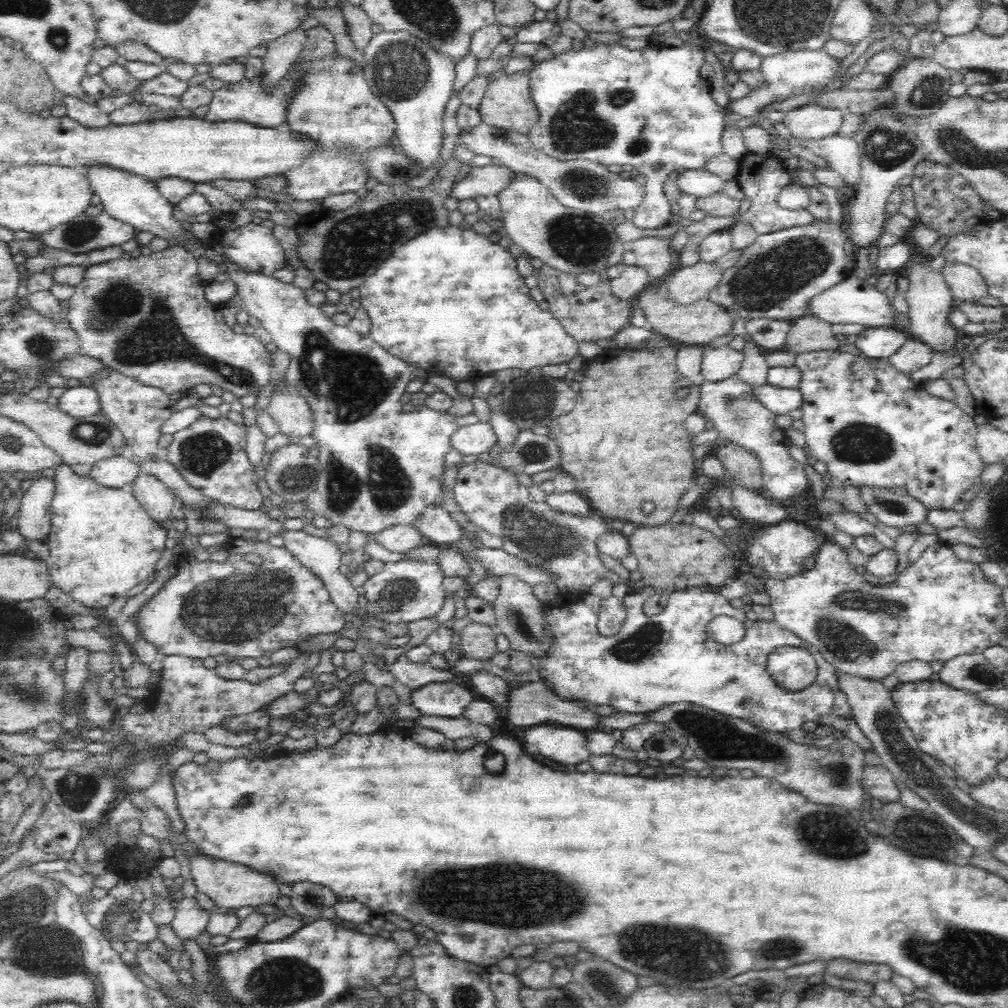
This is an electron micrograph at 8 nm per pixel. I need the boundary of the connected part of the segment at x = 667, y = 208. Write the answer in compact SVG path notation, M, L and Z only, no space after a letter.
M596 43L591 48L581 48L578 50L572 49L565 53L556 55L553 59L536 61L534 68L532 68L532 74L530 74L530 92L532 93L532 100L534 101L535 108L539 112L539 122L532 126L530 132L528 132L528 139L532 143L532 147L536 151L540 151L543 154L548 155L556 160L562 162L572 160L586 160L590 162L596 162L602 166L610 165L630 165L634 166L634 169L638 170L642 176L646 177L646 185L644 187L644 199L635 208L633 216L633 223L638 228L660 228L665 226L668 222L674 218L674 208L668 203L664 193L664 185L666 180L669 180L672 172L684 172L692 170L704 169L706 164L709 164L716 156L723 154L723 130L724 116L726 114L725 109L721 109L720 106L712 99L711 95L711 83L704 80L700 75L700 68L704 64L704 51L700 46L692 45L689 43L683 43L678 47L667 47L664 45L648 45L640 50L628 50L620 43L606 45L604 43Z

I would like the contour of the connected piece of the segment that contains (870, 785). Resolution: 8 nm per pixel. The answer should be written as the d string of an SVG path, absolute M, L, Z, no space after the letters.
M883 765L864 766L862 774L862 787L868 798L877 798L882 803L899 800L901 790L894 783L895 777Z

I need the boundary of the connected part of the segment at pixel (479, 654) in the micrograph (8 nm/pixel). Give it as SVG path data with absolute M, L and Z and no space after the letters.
M471 623L460 636L462 658L490 662L499 654L496 630L484 624Z

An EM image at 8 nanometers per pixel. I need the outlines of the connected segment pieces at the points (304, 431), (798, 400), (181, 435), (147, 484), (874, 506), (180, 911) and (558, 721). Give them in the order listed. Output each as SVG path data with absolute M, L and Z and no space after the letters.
M288 383L280 385L266 409L280 427L280 432L288 435L292 442L298 443L302 436L311 436L313 414L295 386Z
M766 384L766 386L753 387L752 390L753 396L770 412L778 416L789 414L804 403L798 389L784 389Z
M226 415L212 419L201 416L190 426L173 434L171 444L165 450L167 459L176 467L176 470L186 479L190 486L202 491L204 496L223 505L235 506L244 510L258 510L263 508L264 497L256 482L258 477L246 455L245 425L235 424Z
M140 471L131 482L133 495L140 506L163 527L163 522L170 519L175 496L156 476Z
M868 487L860 488L859 493L868 506L870 517L878 521L880 526L900 529L904 526L918 526L928 518L928 508L908 494L898 496L890 490Z
M178 895L176 903L176 914L171 922L172 929L182 942L195 939L208 926L212 912L200 907L194 897Z
M535 681L527 682L525 685L510 688L508 692L508 712L509 722L514 726L534 727L537 725L556 725L570 727L578 730L595 729L598 724L598 716L592 711L582 709L575 702L560 699L550 687L544 683Z

